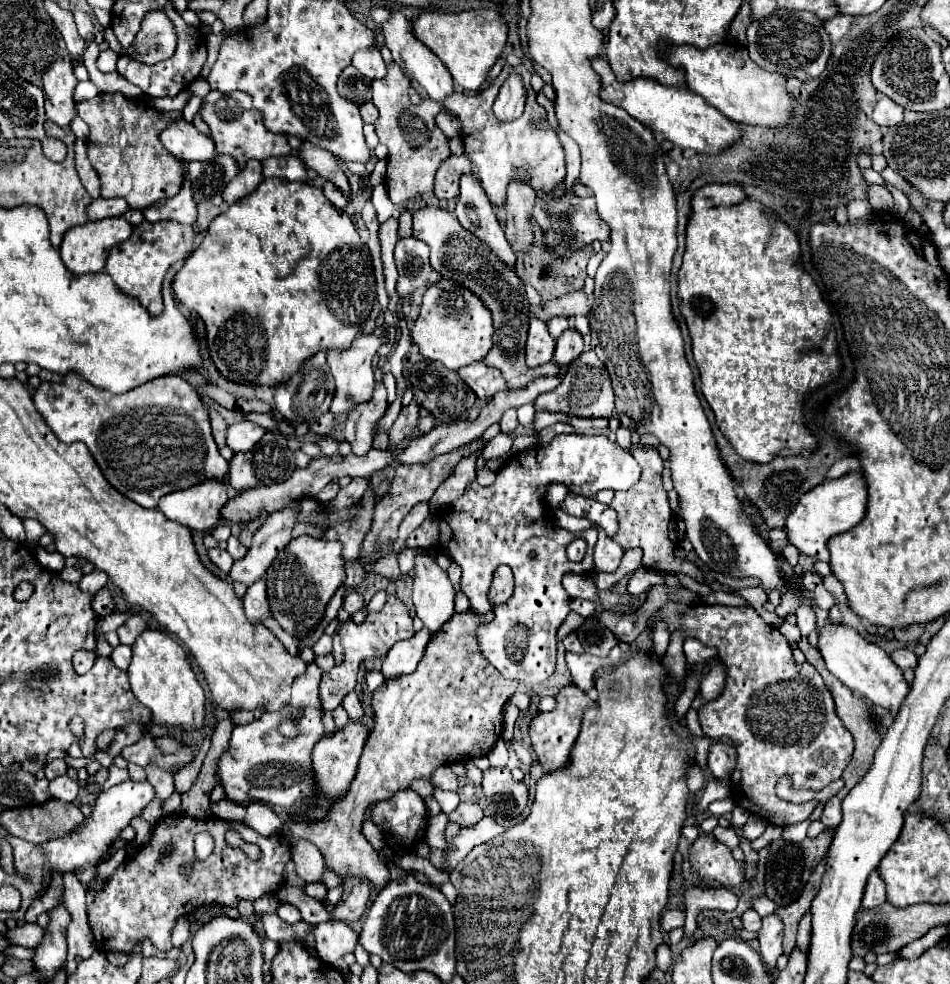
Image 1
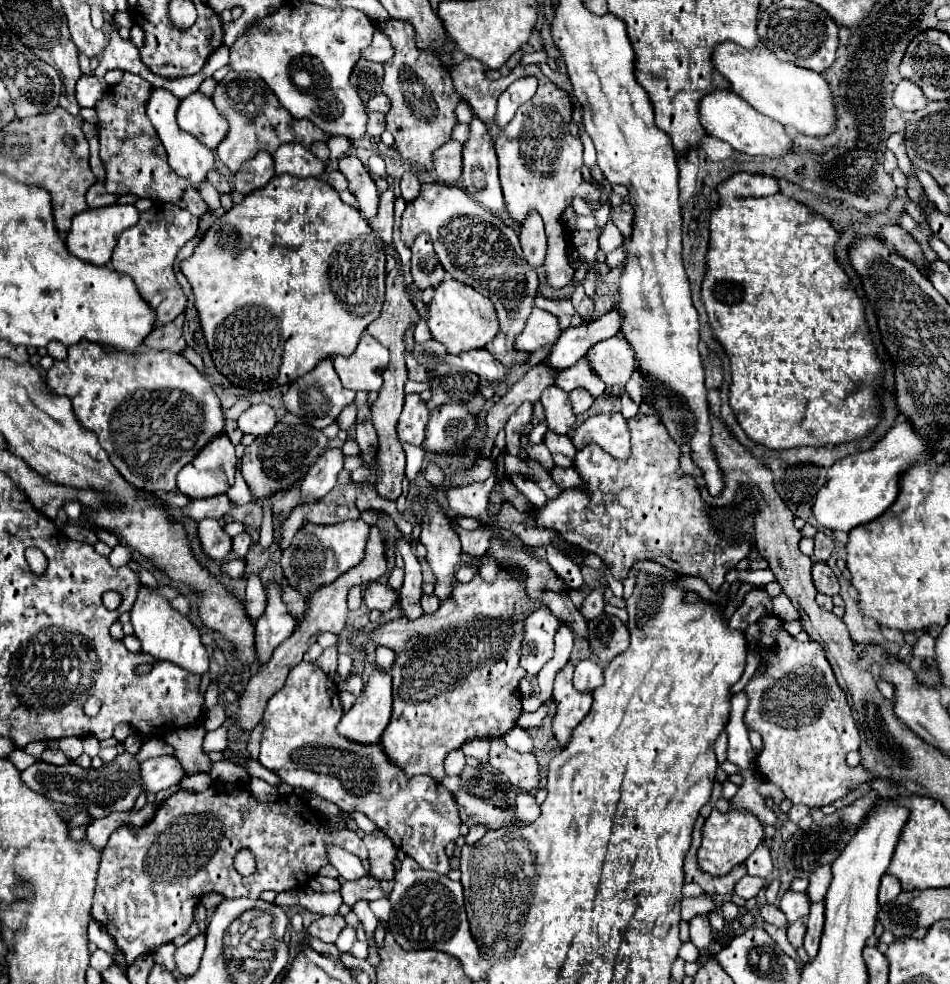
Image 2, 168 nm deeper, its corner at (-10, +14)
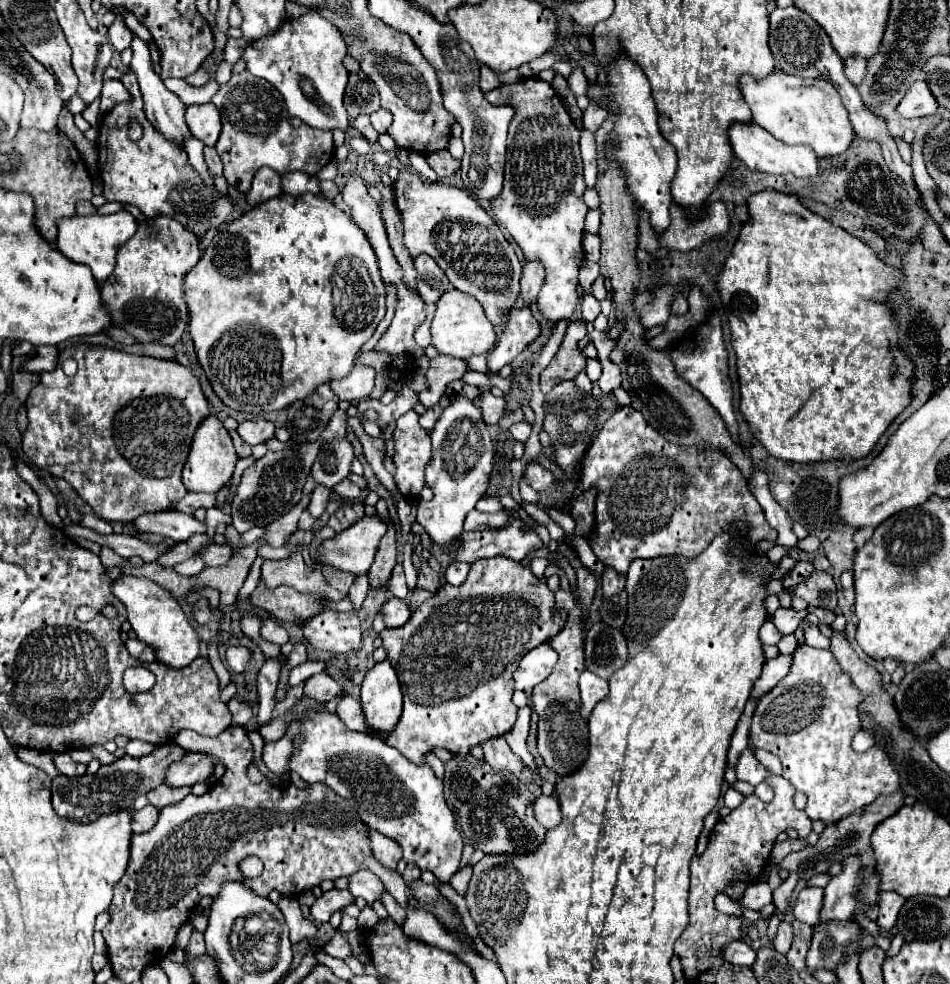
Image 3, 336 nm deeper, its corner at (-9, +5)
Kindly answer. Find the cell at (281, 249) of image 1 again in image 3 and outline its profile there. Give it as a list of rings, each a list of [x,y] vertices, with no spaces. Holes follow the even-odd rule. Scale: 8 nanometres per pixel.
[[[282,194],[278,198],[262,202],[260,206],[250,208],[240,218],[230,222],[224,232],[218,232],[212,238],[212,244],[202,254],[200,262],[184,276],[184,298],[190,310],[190,336],[194,340],[198,362],[202,364],[216,396],[228,408],[254,416],[288,408],[296,400],[304,400],[308,394],[314,394],[320,384],[342,380],[348,370],[352,370],[360,348],[370,340],[376,326],[384,318],[384,294],[384,284],[380,282],[380,272],[376,270],[376,256],[372,254],[372,246],[368,246],[364,232],[352,222],[350,216],[338,210],[332,202],[328,202],[324,196],[314,194],[304,194],[296,198]]]

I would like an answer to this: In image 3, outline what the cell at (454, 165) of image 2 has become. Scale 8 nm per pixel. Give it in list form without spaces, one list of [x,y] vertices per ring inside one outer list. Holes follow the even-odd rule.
[[[438,150],[436,154],[428,154],[428,156],[426,156],[426,162],[428,162],[428,166],[430,166],[440,178],[450,176],[450,174],[454,174],[456,170],[460,170],[460,160],[452,158],[448,150]]]

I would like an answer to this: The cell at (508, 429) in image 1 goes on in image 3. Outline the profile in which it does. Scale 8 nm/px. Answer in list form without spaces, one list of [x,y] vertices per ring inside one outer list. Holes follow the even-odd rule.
[[[516,422],[510,426],[510,434],[516,442],[526,442],[530,432],[532,432],[532,426],[528,422]]]

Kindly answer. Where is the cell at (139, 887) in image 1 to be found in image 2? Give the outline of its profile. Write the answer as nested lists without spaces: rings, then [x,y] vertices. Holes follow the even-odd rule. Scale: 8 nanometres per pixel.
[[[213,781],[211,787],[203,793],[189,793],[189,791],[177,791],[175,795],[171,795],[167,801],[163,801],[161,809],[155,813],[155,817],[139,827],[137,831],[135,829],[127,829],[127,827],[119,827],[107,841],[105,849],[103,849],[103,855],[101,855],[101,867],[99,867],[99,875],[97,875],[97,887],[95,887],[95,897],[93,897],[93,919],[101,923],[101,927],[115,939],[117,947],[125,953],[125,959],[127,963],[133,963],[137,957],[141,955],[147,955],[147,953],[153,953],[159,945],[163,943],[171,943],[175,937],[179,935],[185,935],[189,931],[189,927],[193,925],[193,897],[199,899],[201,895],[205,893],[211,893],[211,891],[219,891],[221,895],[225,895],[227,899],[231,897],[249,897],[249,899],[257,899],[263,891],[275,891],[275,893],[281,893],[281,891],[287,891],[287,889],[295,889],[299,887],[301,889],[305,883],[308,883],[310,877],[313,877],[319,867],[327,865],[325,861],[325,843],[337,843],[341,847],[345,847],[347,851],[351,851],[353,855],[361,857],[361,859],[367,859],[367,849],[363,845],[363,841],[357,837],[355,831],[351,829],[345,829],[345,831],[329,831],[323,823],[319,823],[319,817],[313,815],[313,811],[303,805],[301,799],[277,799],[275,803],[261,803],[257,799],[253,799],[253,795],[247,791],[247,789],[239,789],[237,783],[223,783],[223,781]],[[239,849],[249,849],[253,855],[255,855],[255,873],[249,875],[249,877],[241,877],[233,865],[233,859],[237,855]]]

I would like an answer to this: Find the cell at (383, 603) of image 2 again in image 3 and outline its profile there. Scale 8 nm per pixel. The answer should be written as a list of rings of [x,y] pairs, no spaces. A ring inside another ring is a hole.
[[[390,598],[382,606],[382,616],[384,616],[386,628],[400,628],[400,626],[404,626],[410,620],[412,612],[410,612],[406,600]]]

